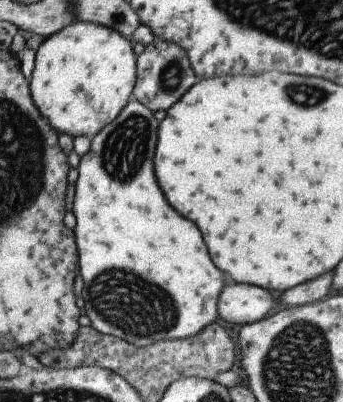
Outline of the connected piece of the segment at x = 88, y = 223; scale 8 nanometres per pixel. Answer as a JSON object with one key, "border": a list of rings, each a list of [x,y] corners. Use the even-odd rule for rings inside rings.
{"border":[[[134,98],[130,99],[123,112],[111,123],[104,126],[90,143],[90,149],[81,157],[78,167],[78,177],[75,187],[73,212],[77,217],[75,236],[77,249],[79,250],[80,273],[83,278],[84,288],[81,294],[81,304],[91,321],[91,325],[105,334],[112,334],[125,339],[136,347],[147,346],[162,340],[179,340],[194,336],[205,325],[211,324],[217,316],[216,302],[222,287],[222,273],[210,263],[210,257],[206,253],[206,247],[202,243],[202,237],[196,229],[196,225],[182,215],[178,215],[164,199],[154,173],[152,173],[152,155],[154,155],[156,143],[156,119],[144,104]]]}

